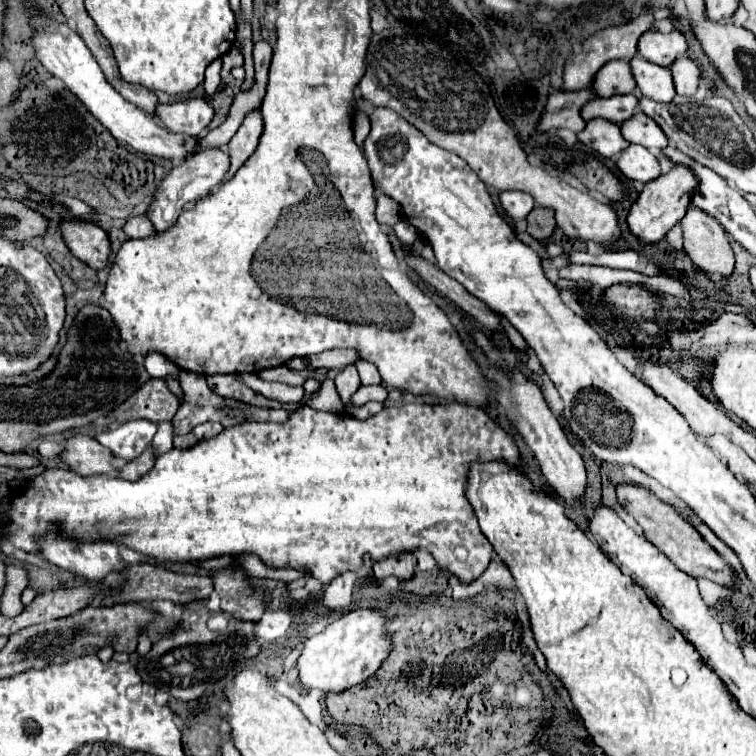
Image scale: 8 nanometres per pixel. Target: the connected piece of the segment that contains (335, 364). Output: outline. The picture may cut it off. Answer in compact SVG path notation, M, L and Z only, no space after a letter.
M324 350L322 354L306 356L306 358L294 358L286 366L294 372L306 370L306 368L328 368L328 370L340 370L348 364L354 364L358 360L354 350Z

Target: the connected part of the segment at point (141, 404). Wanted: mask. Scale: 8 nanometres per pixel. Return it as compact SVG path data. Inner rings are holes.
M152 378L126 402L122 402L122 422L146 418L152 422L172 420L178 412L178 398L168 390L162 378Z

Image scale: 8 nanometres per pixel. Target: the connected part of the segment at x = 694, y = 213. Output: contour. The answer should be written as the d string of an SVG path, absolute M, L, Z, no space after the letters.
M690 206L682 218L684 250L690 260L706 274L728 278L734 272L734 252L728 234L706 212Z

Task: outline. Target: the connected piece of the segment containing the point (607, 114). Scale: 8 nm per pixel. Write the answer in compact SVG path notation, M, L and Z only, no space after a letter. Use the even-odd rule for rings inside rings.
M634 94L612 96L612 98L594 98L582 108L582 118L584 120L604 118L604 120L622 124L636 114L636 108L638 108L638 98Z

